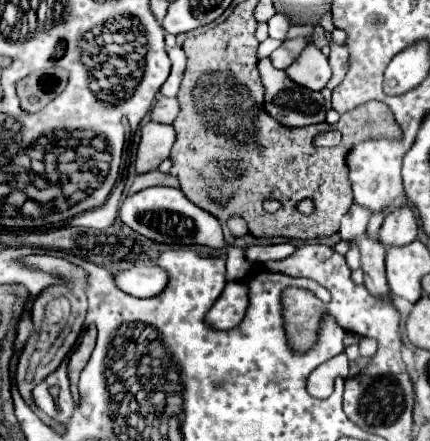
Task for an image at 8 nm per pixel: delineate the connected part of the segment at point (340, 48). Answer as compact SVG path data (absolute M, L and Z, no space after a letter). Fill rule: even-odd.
M325 31L325 36L330 46L329 64L332 70L332 77L326 88L333 90L338 86L338 83L342 82L346 75L348 70L349 50L345 45L334 44L329 32Z

